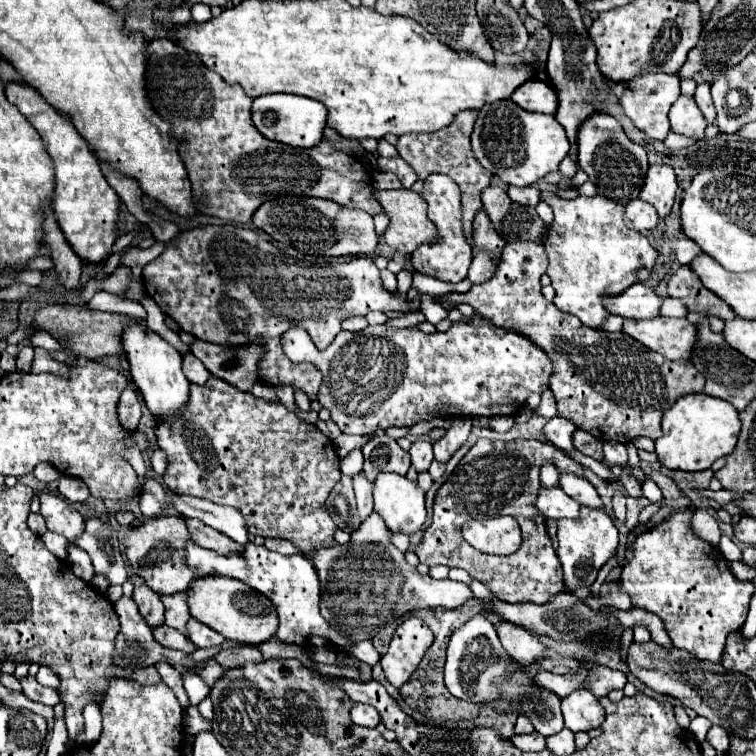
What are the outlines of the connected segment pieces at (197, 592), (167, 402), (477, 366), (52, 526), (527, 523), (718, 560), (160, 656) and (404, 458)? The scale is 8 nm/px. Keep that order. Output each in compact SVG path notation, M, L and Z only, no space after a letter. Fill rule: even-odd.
M228 576L194 578L188 588L188 608L192 618L200 620L202 624L210 626L212 630L220 632L224 638L234 642L246 642L258 646L274 638L278 626L276 608L272 606L272 602L264 594L246 586L244 582Z
M138 322L136 324L128 324L122 330L122 348L124 348L124 356L130 364L130 376L132 382L136 384L138 392L142 394L146 406L150 408L150 412L154 414L156 420L170 420L172 414L182 412L184 404L188 402L188 388L190 382L186 380L186 376L182 374L182 354L170 346L162 336L158 336L156 332L142 328Z
M484 316L460 320L448 332L424 334L418 328L368 326L360 332L340 332L326 350L318 350L309 334L297 326L281 336L286 356L292 362L312 362L322 372L318 402L330 410L332 422L344 434L374 434L378 428L412 426L432 418L462 416L512 416L532 392L542 394L548 388L554 364L548 354L520 332L496 326Z
M42 492L38 498L42 502L40 512L42 512L50 532L58 532L58 534L66 536L70 542L80 532L84 532L84 518L64 498L60 498L52 492Z
M480 438L436 492L432 524L424 530L420 544L414 548L420 562L426 566L446 564L450 568L462 568L504 602L546 604L554 594L562 592L562 566L552 548L546 520L536 508L536 498L540 492L540 468L546 462L554 464L558 472L584 478L584 468L552 444L540 440L492 442L488 438ZM508 510L516 510L516 520L522 526L522 546L516 554L488 556L464 542L460 530L466 520L470 520L468 516L472 516L472 520L500 514L512 516ZM454 516L462 516L462 520L454 520Z
M692 510L678 512L676 516L672 516L672 520L666 520L664 524L640 534L634 540L634 558L622 568L620 586L624 588L624 592L630 594L634 608L644 608L664 622L664 628L676 648L684 648L696 654L700 660L720 662L728 634L742 628L746 620L748 604L754 594L754 584L742 582L732 576L722 552L692 534L690 516Z
M122 596L118 602L114 602L114 608L116 608L116 614L120 618L120 632L116 636L116 650L114 650L114 656L112 656L112 662L118 666L118 668L130 668L130 670L136 670L136 668L144 668L144 666L154 666L158 662L168 662L172 664L174 668L178 668L180 672L188 670L188 668L194 668L194 662L186 658L186 654L182 652L176 652L176 650L168 650L164 648L162 644L158 644L152 636L152 628L148 628L148 624L144 624L144 618L140 616L138 608L136 608L136 602L128 596Z
M374 436L362 448L364 452L364 476L376 480L380 472L406 474L410 468L410 454L404 452L390 436Z

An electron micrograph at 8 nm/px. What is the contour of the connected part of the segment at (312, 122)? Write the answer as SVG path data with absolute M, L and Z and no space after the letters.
M268 94L252 102L252 122L256 130L270 140L298 148L312 148L322 140L322 130L326 128L326 108L312 98L294 94Z

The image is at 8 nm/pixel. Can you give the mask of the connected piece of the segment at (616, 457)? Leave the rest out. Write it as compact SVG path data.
M604 442L604 456L606 456L606 464L618 464L624 466L628 462L628 450L626 444L622 442Z

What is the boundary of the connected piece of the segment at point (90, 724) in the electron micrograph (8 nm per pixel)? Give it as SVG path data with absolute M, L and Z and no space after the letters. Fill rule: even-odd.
M88 704L84 708L84 720L86 720L86 730L80 738L76 738L76 742L86 742L86 744L94 744L100 734L102 734L102 718L100 718L100 706L98 704Z

